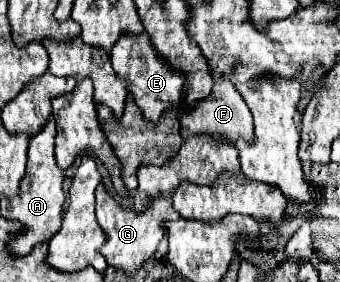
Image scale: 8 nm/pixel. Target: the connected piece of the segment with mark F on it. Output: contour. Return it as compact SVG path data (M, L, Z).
M223 77L215 79L209 97L197 101L197 105L193 105L191 111L187 111L187 115L185 113L179 115L179 123L181 123L181 137L185 139L197 133L209 133L217 139L231 139L231 141L237 141L239 137L251 139L253 135L253 117L247 103L243 103L243 97L237 93L233 83Z

